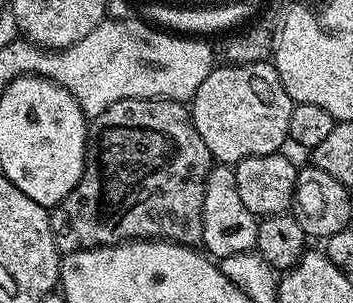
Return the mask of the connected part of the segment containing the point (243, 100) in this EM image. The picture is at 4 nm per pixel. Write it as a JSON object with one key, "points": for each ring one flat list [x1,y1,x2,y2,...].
{"points":[[261,60,255,64,215,66,208,78,200,82,200,90,196,90,194,99,189,101,188,111,190,120,196,126,200,138,204,138,204,146,208,146,211,157,217,163,233,166,244,158,282,152,290,140,288,122,292,122,294,105,294,100,288,90,284,90,273,63]]}

